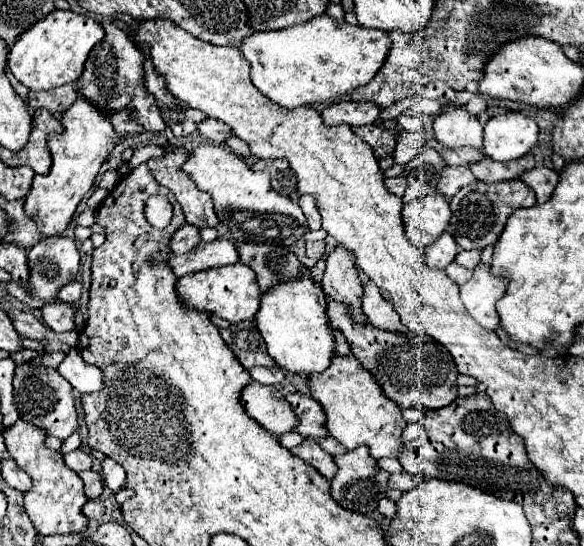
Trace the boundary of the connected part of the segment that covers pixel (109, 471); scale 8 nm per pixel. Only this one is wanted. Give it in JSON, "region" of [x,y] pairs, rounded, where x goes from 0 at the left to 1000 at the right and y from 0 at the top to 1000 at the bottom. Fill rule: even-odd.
{"region":[[[180,837],[180,841],[173,844],[173,855],[176,855],[173,870],[176,870],[180,888],[183,888],[193,903],[200,903],[200,899],[211,892],[211,881],[214,881],[214,863],[211,863],[211,855],[207,855],[200,844],[187,841],[187,837]]]}

